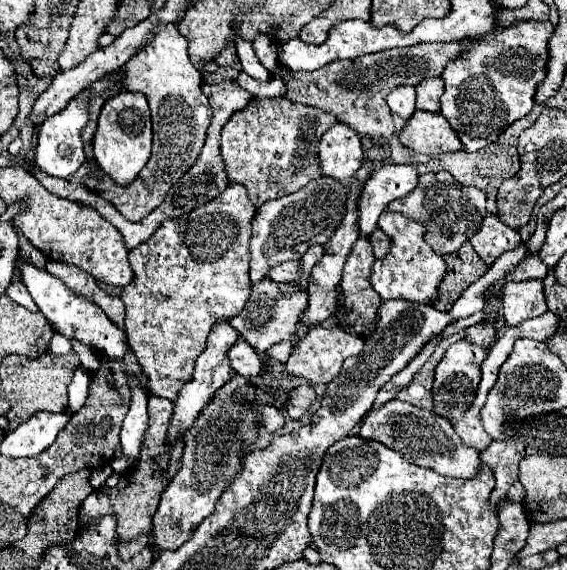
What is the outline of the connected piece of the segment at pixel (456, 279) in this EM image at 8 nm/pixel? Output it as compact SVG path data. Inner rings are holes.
M466 241L454 255L446 255L444 261L448 269L444 281L438 287L438 301L434 303L438 311L450 311L450 307L464 293L464 289L476 283L490 269L486 263L482 263L470 241Z

